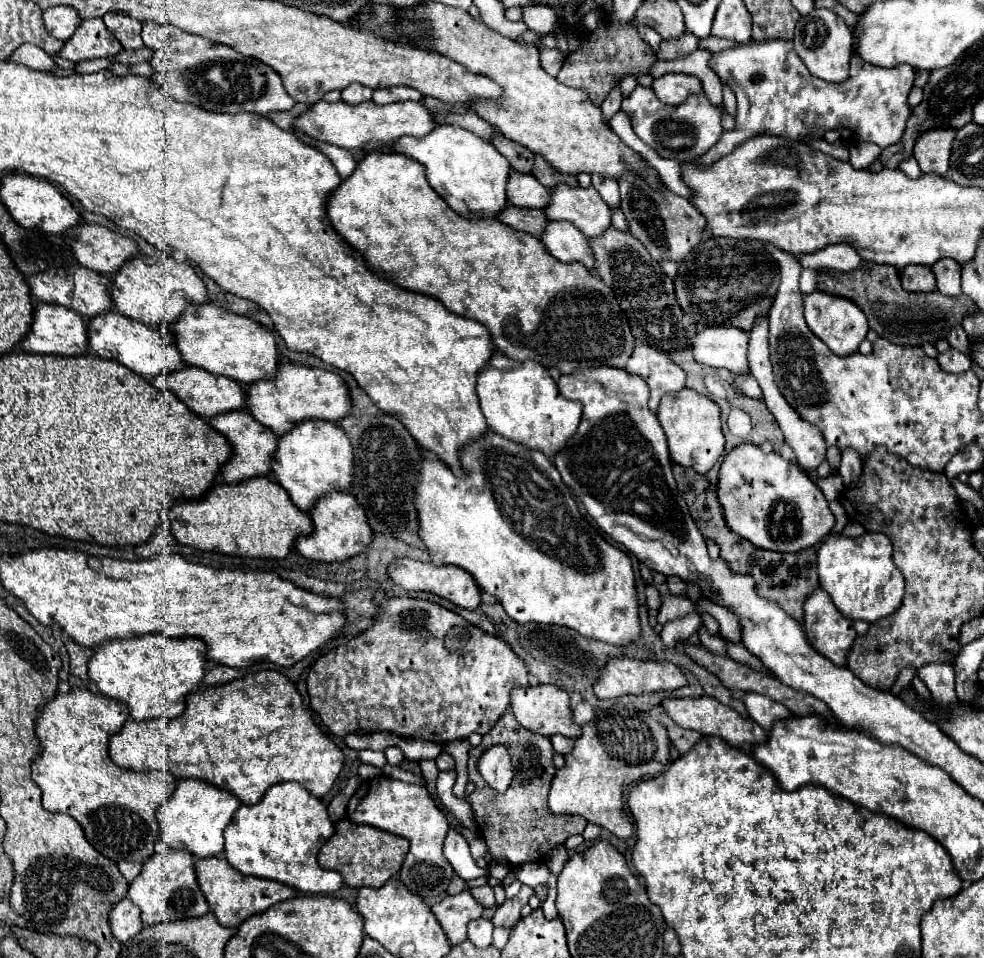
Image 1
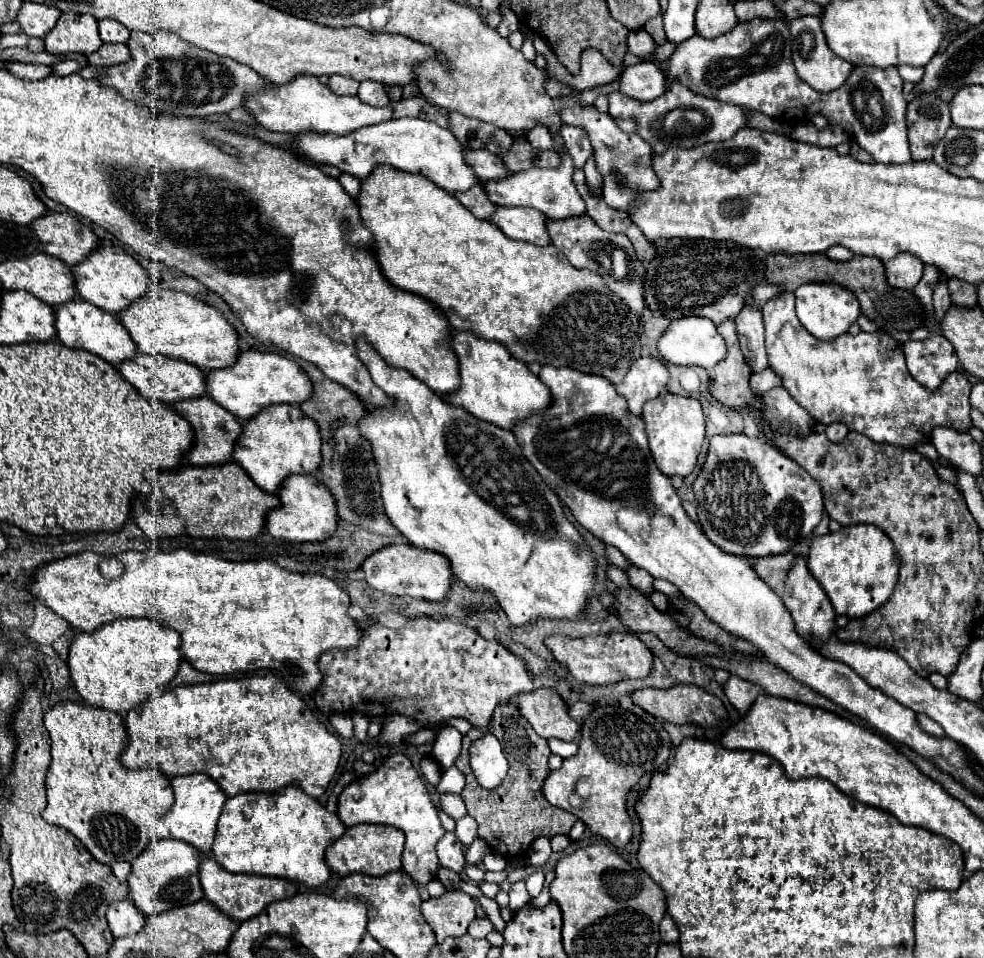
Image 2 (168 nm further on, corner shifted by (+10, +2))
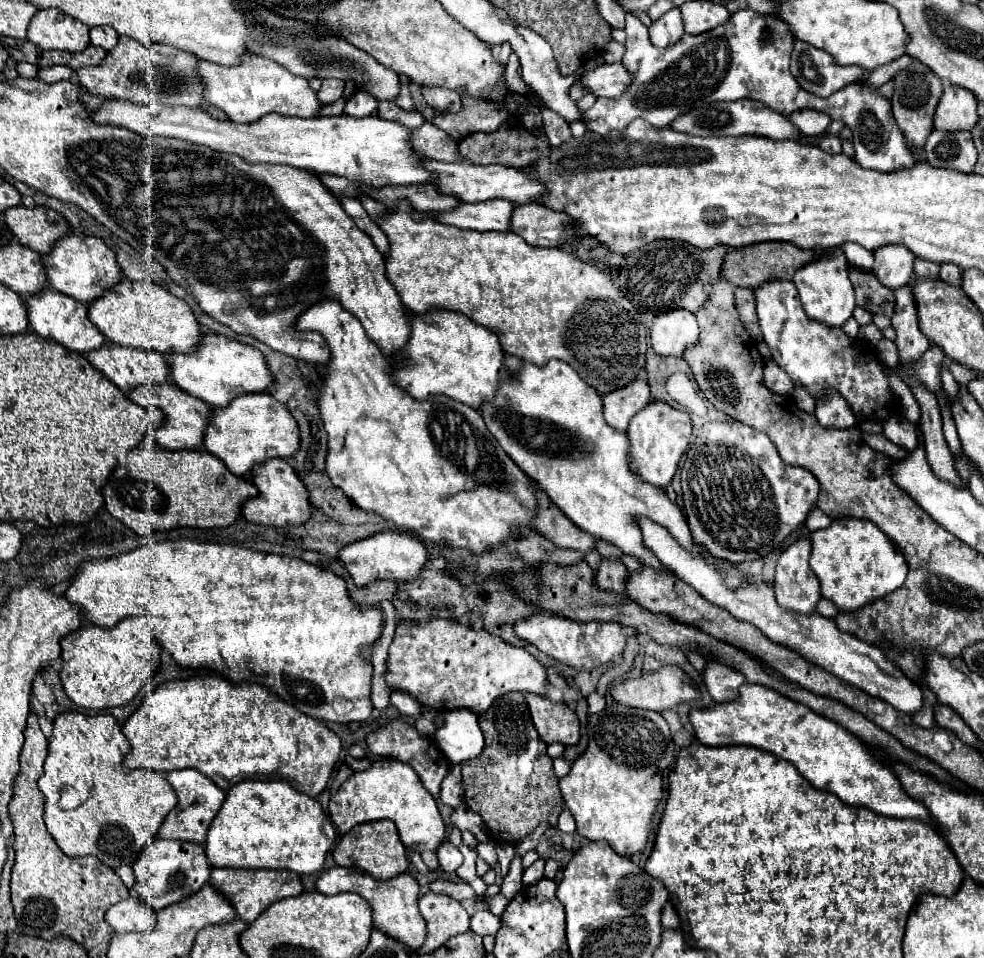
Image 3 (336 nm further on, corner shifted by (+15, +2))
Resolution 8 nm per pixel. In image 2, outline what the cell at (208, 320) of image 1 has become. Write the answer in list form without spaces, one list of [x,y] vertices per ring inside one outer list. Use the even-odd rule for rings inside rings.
[[[152,285],[146,295],[118,313],[122,327],[128,331],[138,351],[182,359],[202,371],[230,367],[236,361],[240,351],[238,333],[220,311],[188,293],[176,289],[158,289],[154,293],[154,287],[156,285]]]

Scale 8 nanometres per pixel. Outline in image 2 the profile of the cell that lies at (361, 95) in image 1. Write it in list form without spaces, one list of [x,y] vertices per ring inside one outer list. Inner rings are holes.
[[[334,75],[334,77],[330,77],[330,83],[328,83],[328,87],[330,87],[330,91],[334,91],[336,95],[356,95],[356,91],[358,91],[358,81],[354,81],[354,79],[350,79],[350,77],[338,77],[338,75]]]

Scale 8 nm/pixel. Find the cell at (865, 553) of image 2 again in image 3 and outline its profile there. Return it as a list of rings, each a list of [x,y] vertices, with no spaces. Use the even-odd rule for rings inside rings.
[[[835,519],[827,529],[811,533],[811,569],[821,583],[821,595],[841,611],[857,611],[899,589],[907,577],[907,561],[885,533],[871,521]]]

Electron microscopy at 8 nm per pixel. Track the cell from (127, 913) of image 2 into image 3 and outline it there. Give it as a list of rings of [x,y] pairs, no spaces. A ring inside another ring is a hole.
[[[129,897],[121,903],[115,903],[107,909],[105,921],[113,927],[115,933],[129,933],[129,931],[147,931],[155,925],[155,913],[145,907],[145,903]]]

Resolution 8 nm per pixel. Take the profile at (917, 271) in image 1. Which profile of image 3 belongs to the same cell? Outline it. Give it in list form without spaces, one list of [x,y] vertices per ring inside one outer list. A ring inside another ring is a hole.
[[[881,247],[873,255],[875,263],[871,271],[885,287],[899,289],[913,279],[915,255],[907,247]]]

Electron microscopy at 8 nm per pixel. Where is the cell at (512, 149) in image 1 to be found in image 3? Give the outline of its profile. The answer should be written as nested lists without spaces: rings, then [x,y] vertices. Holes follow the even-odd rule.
[[[429,89],[423,91],[425,101],[437,109],[439,113],[459,113],[461,111],[461,95],[457,95],[455,91],[445,91],[445,89]]]

